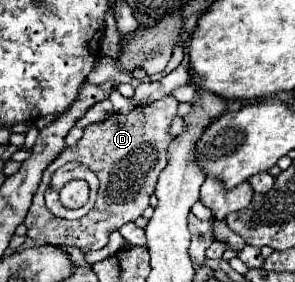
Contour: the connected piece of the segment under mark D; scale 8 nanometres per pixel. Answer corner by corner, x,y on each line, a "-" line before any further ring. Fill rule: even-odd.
164,97
150,105
138,105
128,115
112,115
106,121
92,123
84,129
82,139
74,147
66,147
60,157
46,167
44,177
34,193
32,207
24,219
24,225
28,227
28,237
38,239
48,245
70,245
84,251
90,249
102,249
108,241
108,235
112,231
118,231
124,223
136,221
148,207
148,199
154,193
156,181
160,171
166,167
166,147
174,139
168,135
168,125
172,123
178,109
178,101
174,97
-
68,161
78,161
86,167
90,167
98,179
100,189
96,197
94,209
86,213
86,217
80,217
76,221
66,221
60,217
54,217
46,203
44,203
44,191
48,187
48,181
52,177
52,171
62,167

